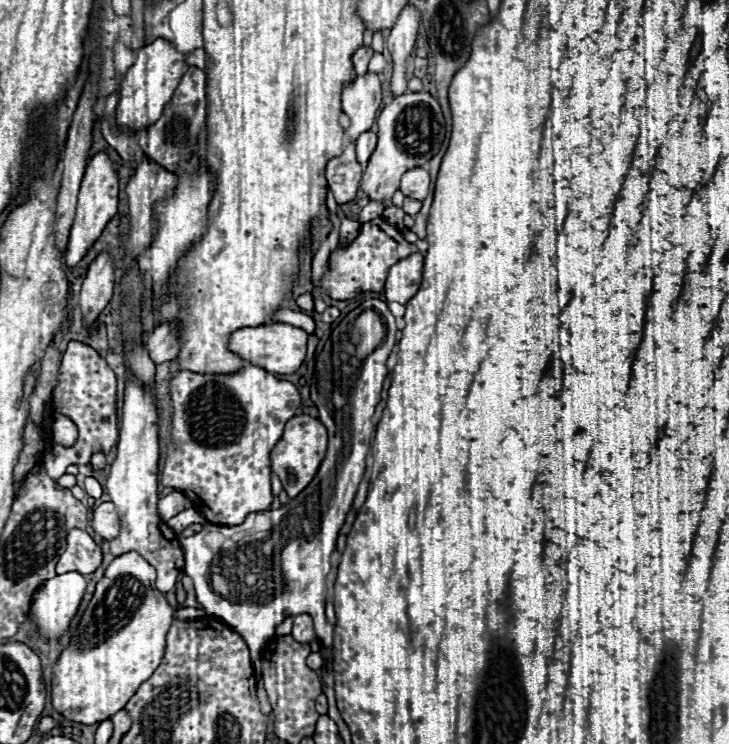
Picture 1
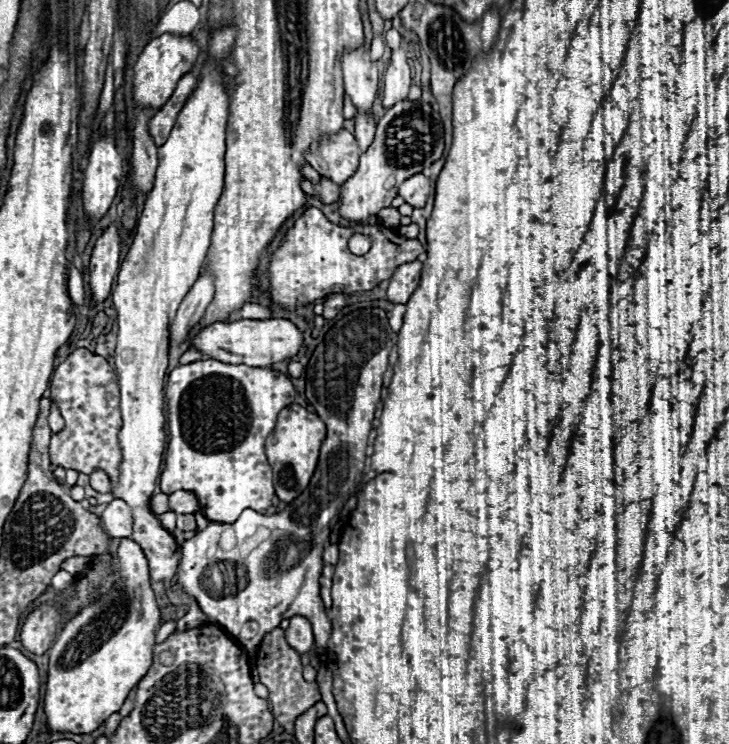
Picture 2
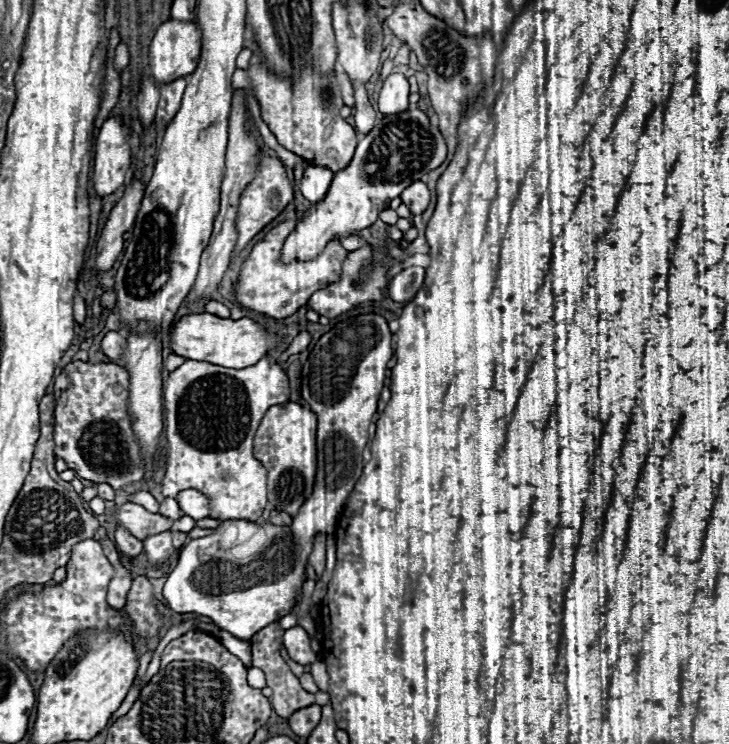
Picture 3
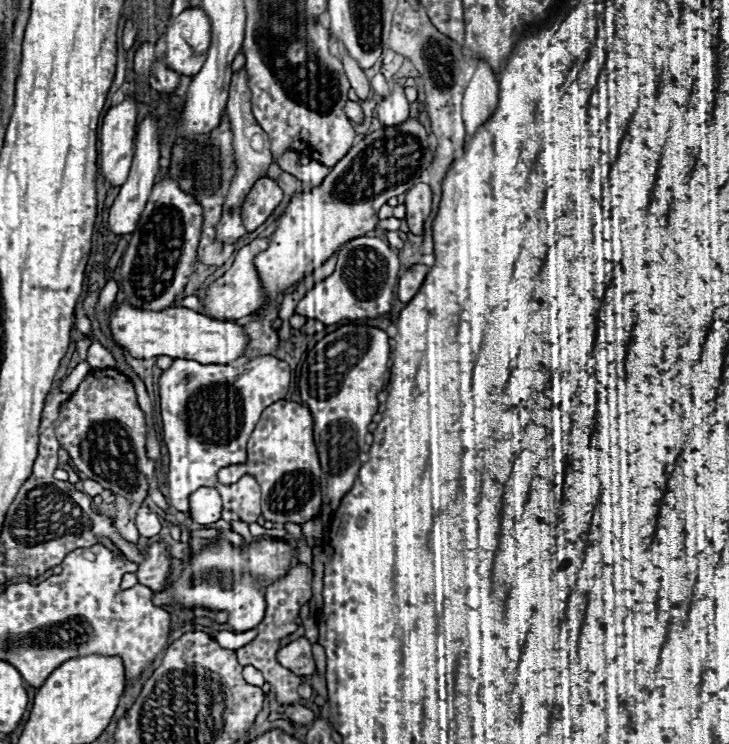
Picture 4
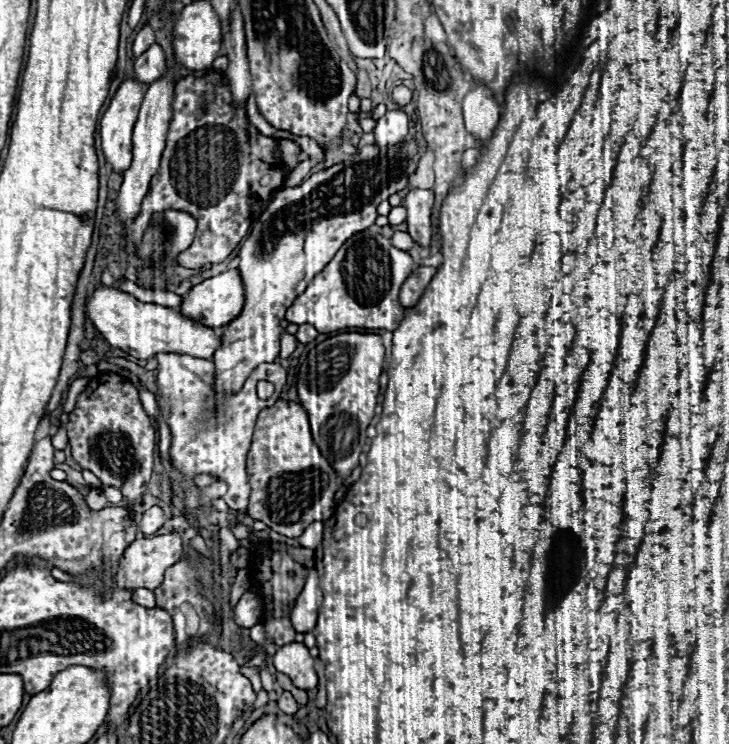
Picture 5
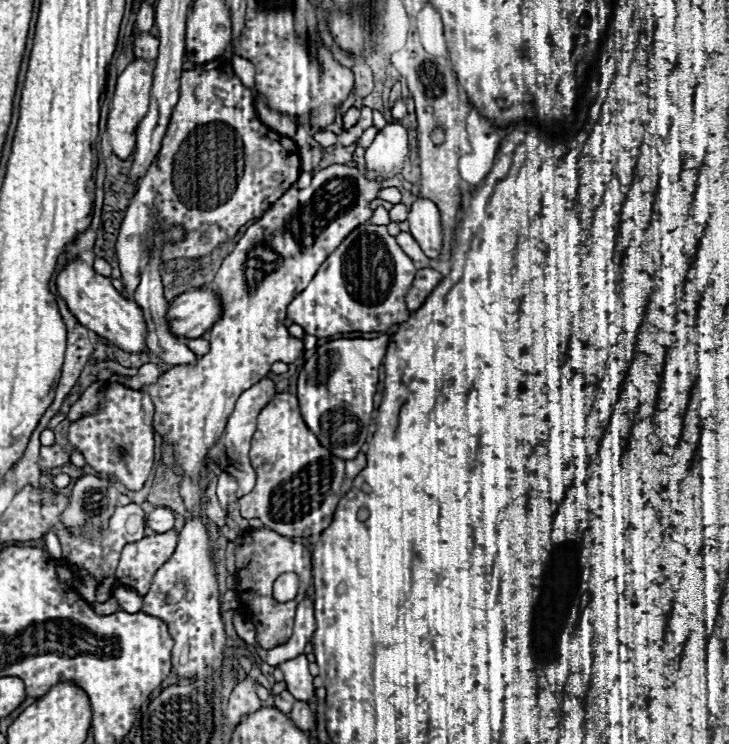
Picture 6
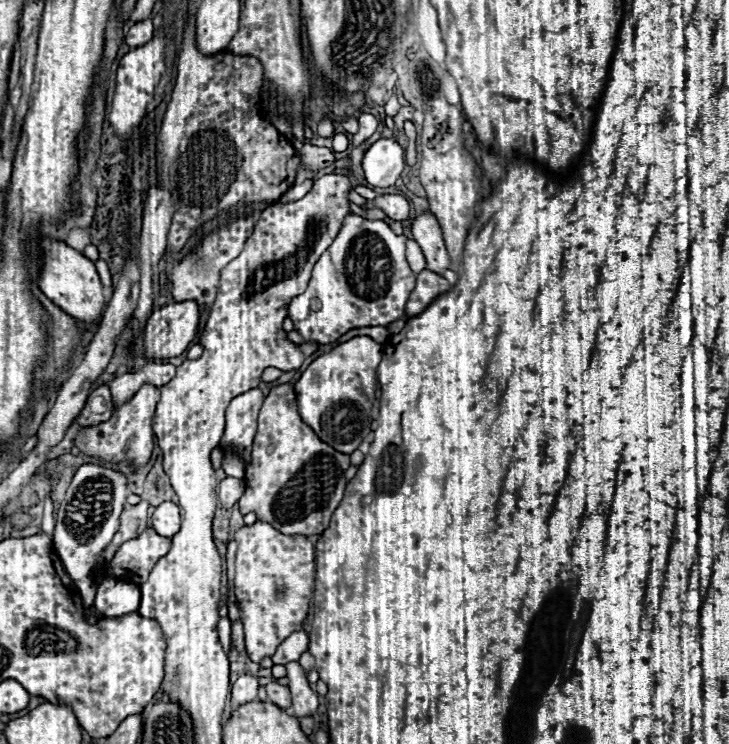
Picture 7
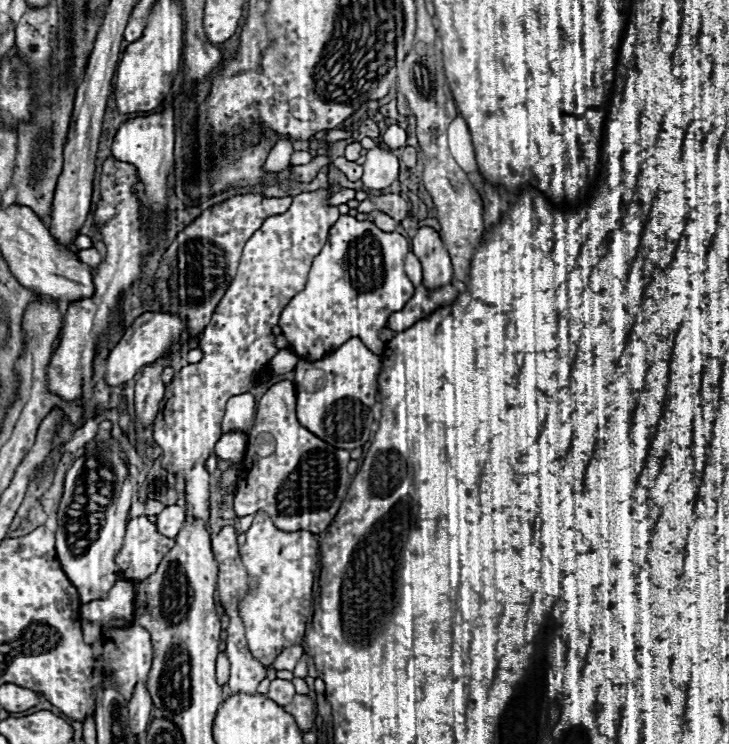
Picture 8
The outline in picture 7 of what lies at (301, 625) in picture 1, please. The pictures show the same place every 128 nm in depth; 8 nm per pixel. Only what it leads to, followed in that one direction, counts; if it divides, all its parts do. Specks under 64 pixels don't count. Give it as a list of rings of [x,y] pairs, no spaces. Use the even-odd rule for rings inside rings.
[[[290,662],[290,664],[286,664],[286,670],[288,670],[286,678],[290,680],[288,688],[292,692],[294,714],[296,716],[314,714],[316,708],[318,708],[318,696],[316,696],[316,692],[312,692],[304,668],[300,666],[300,662]]]

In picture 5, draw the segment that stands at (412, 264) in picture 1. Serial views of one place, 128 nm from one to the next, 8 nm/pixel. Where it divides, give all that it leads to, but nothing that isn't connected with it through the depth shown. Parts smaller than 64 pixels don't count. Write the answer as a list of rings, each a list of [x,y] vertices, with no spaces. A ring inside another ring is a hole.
[[[418,266],[406,278],[406,282],[400,288],[400,302],[402,302],[402,306],[406,306],[406,308],[414,306],[420,300],[420,296],[424,294],[424,290],[426,290],[426,286],[432,280],[434,274],[436,274],[436,268],[432,268],[432,266]]]

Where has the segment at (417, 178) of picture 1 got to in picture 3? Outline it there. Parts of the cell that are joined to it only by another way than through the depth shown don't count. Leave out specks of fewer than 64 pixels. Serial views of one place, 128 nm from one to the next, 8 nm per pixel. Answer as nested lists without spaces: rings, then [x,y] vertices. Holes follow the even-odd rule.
[[[416,180],[400,194],[400,198],[410,208],[410,212],[416,216],[416,214],[422,214],[428,208],[430,190],[428,190],[428,186],[422,180]]]

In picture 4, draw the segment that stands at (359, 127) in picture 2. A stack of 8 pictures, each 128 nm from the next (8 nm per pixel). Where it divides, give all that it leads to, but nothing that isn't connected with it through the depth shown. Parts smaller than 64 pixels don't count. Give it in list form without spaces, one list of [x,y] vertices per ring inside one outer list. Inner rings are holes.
[[[344,58],[344,66],[346,66],[346,68],[344,68],[344,70],[346,70],[346,76],[348,76],[352,88],[356,90],[360,102],[366,100],[366,98],[368,98],[368,92],[370,92],[370,84],[368,84],[366,74],[364,74],[364,72],[356,66],[356,62],[352,62],[350,58]]]

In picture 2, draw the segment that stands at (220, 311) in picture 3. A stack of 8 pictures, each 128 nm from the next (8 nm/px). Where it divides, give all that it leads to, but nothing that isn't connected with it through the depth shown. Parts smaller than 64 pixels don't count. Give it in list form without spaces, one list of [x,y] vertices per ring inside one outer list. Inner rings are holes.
[[[252,302],[252,304],[246,304],[240,312],[232,314],[230,320],[268,320],[272,318],[272,308],[268,304],[258,304],[258,302]]]

